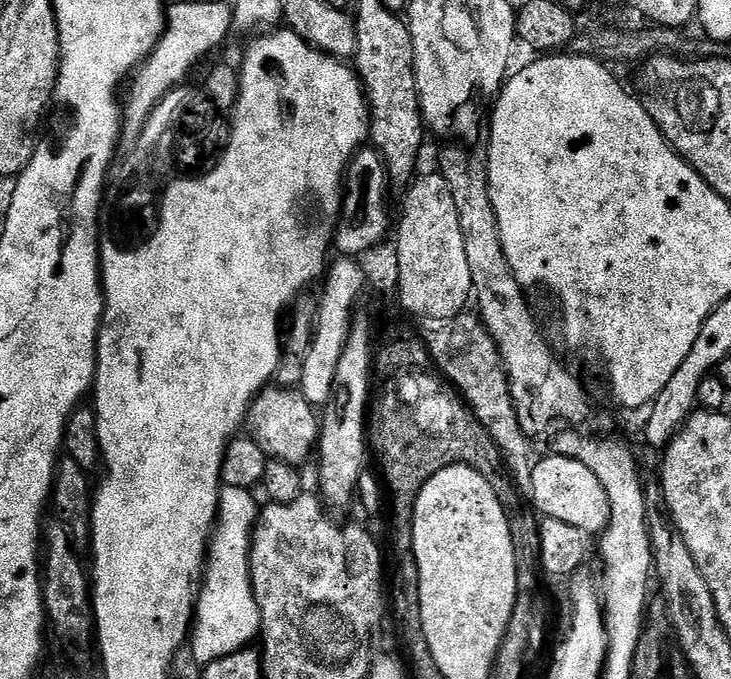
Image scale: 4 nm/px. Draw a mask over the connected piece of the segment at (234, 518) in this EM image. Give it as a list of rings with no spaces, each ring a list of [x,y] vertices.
[[[224,488],[220,493],[220,507],[216,509],[216,527],[212,529],[212,539],[208,546],[208,554],[204,561],[204,575],[196,598],[196,614],[190,629],[190,648],[192,656],[199,662],[226,658],[242,647],[240,628],[255,629],[258,624],[256,599],[252,589],[252,530],[256,526],[258,504],[252,500],[244,500],[243,488]]]

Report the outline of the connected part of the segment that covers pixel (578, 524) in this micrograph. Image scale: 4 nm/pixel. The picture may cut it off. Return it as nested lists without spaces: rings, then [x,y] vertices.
[[[559,454],[551,455],[545,460],[537,459],[532,465],[531,507],[541,517],[558,518],[558,522],[567,522],[569,526],[582,530],[585,537],[595,537],[607,526],[612,509],[602,482],[598,482],[598,474],[594,474],[594,470],[590,470],[590,466],[582,466],[582,462],[578,462],[574,458]]]

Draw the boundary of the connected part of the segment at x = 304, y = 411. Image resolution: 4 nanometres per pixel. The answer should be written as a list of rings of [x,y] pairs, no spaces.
[[[269,386],[263,388],[252,400],[252,404],[248,408],[246,436],[252,439],[268,458],[281,460],[293,466],[303,465],[303,460],[311,452],[313,455],[314,449],[318,444],[319,435],[320,420],[318,419],[317,409],[304,397],[303,392],[297,390],[295,387]]]

